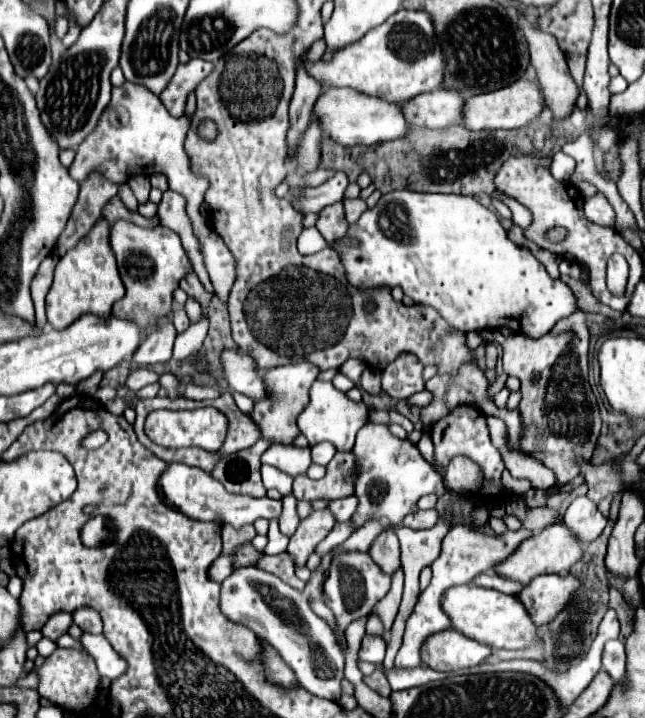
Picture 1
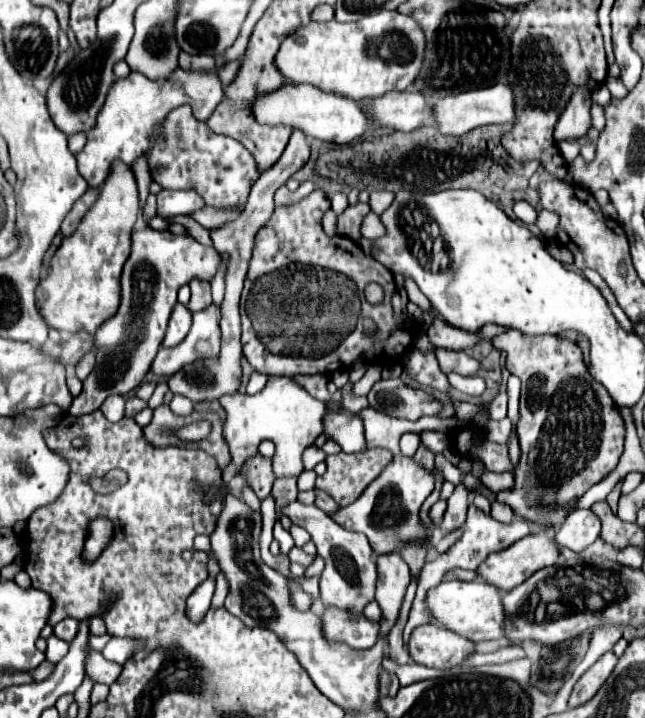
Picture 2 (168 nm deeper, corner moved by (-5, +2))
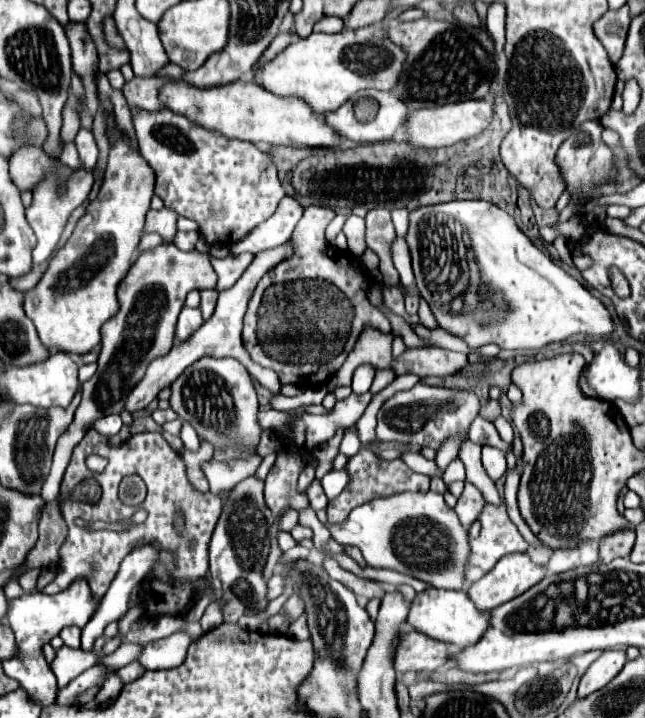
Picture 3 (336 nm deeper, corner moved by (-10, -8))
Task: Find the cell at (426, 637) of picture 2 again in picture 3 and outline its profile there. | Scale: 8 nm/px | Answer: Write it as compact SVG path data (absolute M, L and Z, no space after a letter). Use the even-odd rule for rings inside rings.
M403 632L395 644L395 660L393 666L399 674L405 672L435 672L449 660L449 646L421 632Z

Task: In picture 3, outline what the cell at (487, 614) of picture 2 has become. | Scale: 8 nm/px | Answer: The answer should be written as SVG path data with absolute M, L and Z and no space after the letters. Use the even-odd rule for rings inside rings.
M427 586L411 602L409 614L407 614L407 624L413 630L431 636L433 640L439 640L439 642L445 642L445 644L451 644L457 648L467 648L471 644L475 644L479 640L479 636L483 636L483 628L487 628L487 616L489 616L489 612L475 610L473 602L469 600L469 596L465 592L437 590L433 586Z

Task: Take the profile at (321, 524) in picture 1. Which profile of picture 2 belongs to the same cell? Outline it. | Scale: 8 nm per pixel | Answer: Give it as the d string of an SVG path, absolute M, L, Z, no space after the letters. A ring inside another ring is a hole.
M296 524L290 528L290 534L292 534L292 538L294 538L294 542L296 542L296 546L298 546L298 548L302 548L304 544L308 544L308 542L310 542L310 534L308 534L304 528L296 526Z

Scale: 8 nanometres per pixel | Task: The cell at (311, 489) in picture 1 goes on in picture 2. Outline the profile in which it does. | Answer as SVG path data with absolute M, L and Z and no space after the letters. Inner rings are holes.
M382 448L328 456L328 470L316 478L316 488L328 492L340 506L348 506L380 474L386 462L390 462L390 452Z

